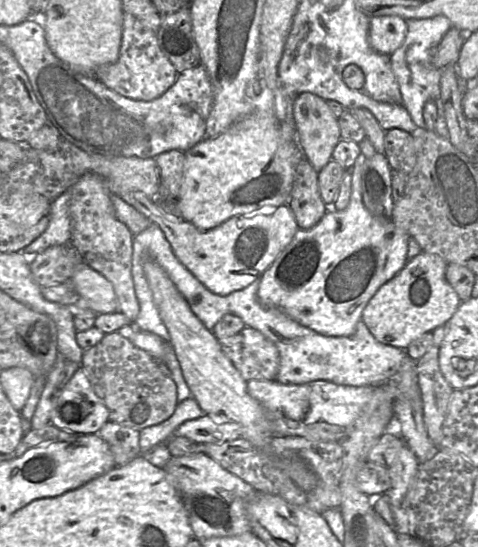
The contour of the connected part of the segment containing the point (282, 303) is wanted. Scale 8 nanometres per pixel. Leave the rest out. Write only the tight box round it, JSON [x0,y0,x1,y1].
[257,155,408,336]

